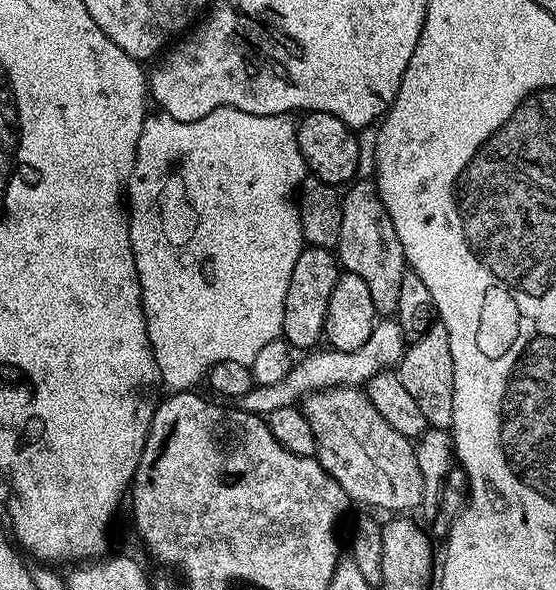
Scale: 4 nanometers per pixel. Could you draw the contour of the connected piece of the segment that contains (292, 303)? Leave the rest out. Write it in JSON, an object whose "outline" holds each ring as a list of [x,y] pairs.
{"outline":[[[308,246],[298,256],[298,264],[294,264],[294,276],[290,276],[290,288],[286,288],[282,337],[289,347],[304,352],[315,347],[315,342],[324,338],[324,321],[330,308],[330,292],[334,292],[334,284],[340,279],[341,273],[342,267],[331,249]]]}

